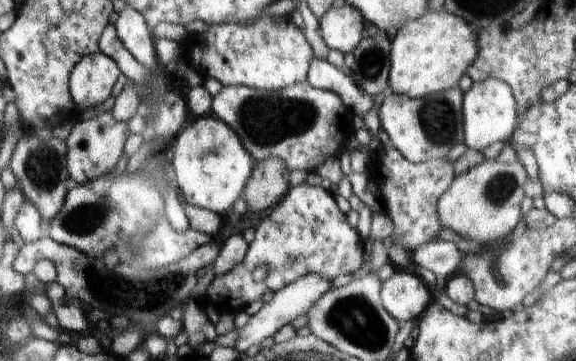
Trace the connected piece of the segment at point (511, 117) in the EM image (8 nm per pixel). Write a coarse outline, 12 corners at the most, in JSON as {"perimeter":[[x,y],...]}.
{"perimeter":[[504,81],[473,82],[462,97],[464,144],[508,143],[517,103]]}

